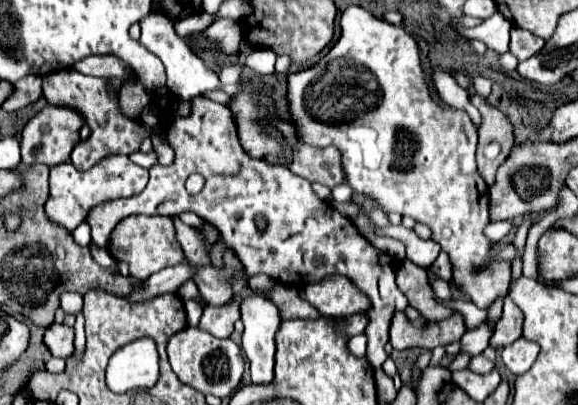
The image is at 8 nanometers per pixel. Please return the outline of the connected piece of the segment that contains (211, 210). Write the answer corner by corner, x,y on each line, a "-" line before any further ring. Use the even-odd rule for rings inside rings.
193,97
189,115
171,113
171,123
163,127
163,137
175,151
173,163
153,165
143,193
131,199
105,201
91,209
87,223
91,225
93,241
105,247
111,229
129,215
179,215
193,211
221,233
227,247
241,257
249,275
265,273
277,283
305,287
339,273
353,281
371,301
371,307
363,313
369,319
365,327
367,361
375,369
381,367
387,359
385,346
393,313
407,309
407,297
395,283
395,257
373,247
349,217
343,217
331,203
321,201
307,179
293,175
283,165
251,157
241,147
231,111
225,105
207,97
-
189,173
205,177
205,185
197,195
189,195
185,189
-
257,215
267,219
263,231
255,225

